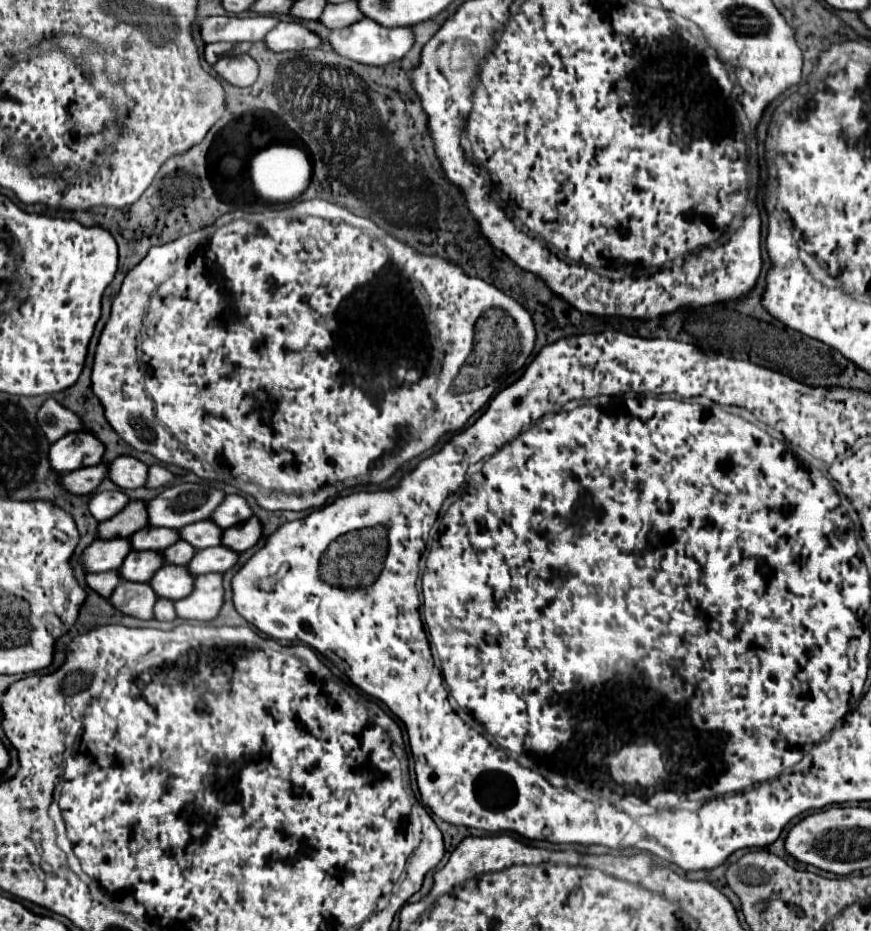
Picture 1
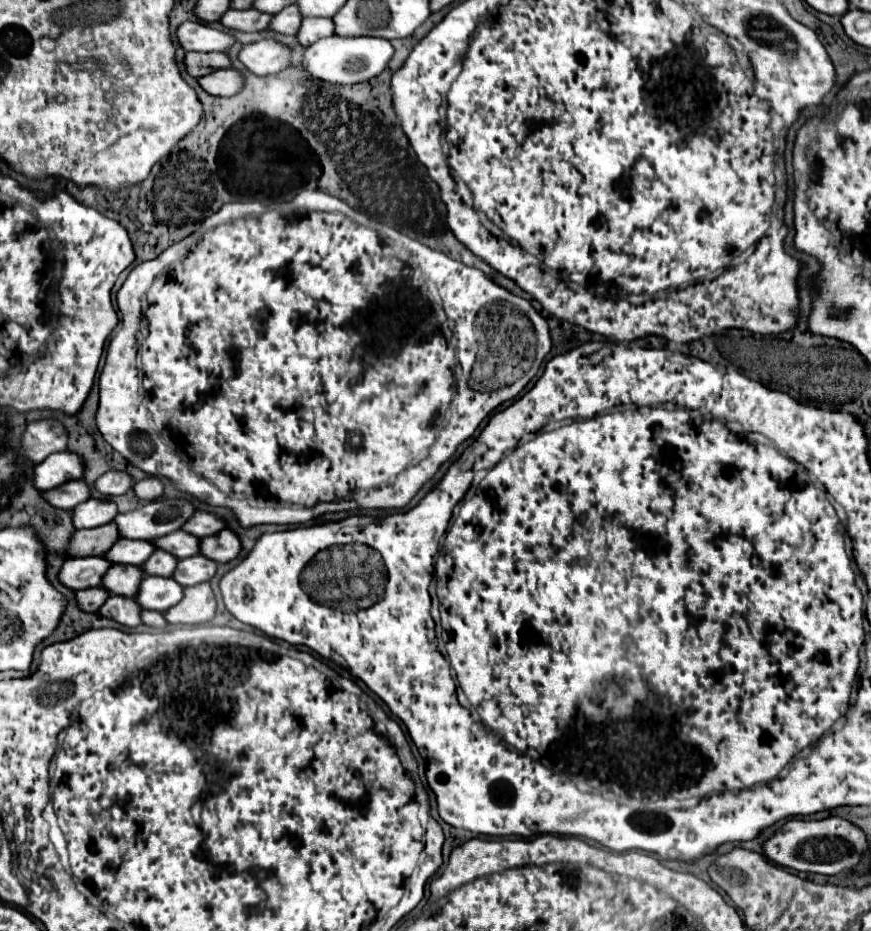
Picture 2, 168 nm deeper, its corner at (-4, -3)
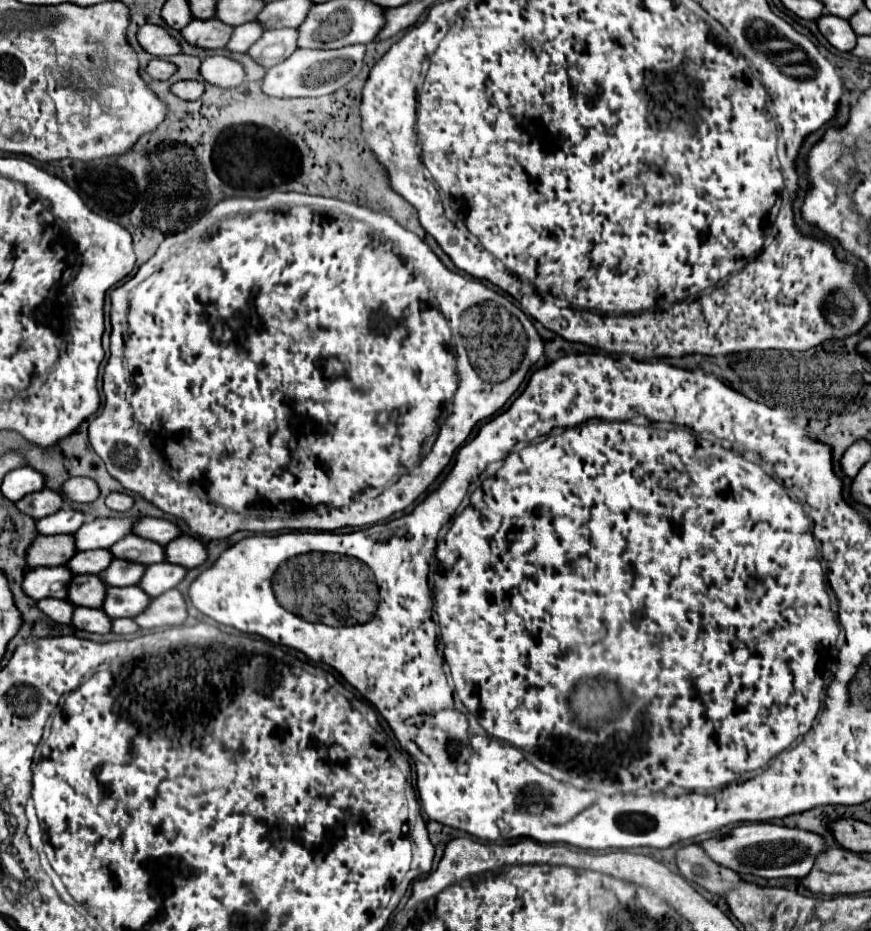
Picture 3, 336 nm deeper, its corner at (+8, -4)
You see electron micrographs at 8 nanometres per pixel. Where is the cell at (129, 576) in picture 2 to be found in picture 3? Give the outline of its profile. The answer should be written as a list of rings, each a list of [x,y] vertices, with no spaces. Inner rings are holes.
[[[75,575],[67,587],[67,601],[75,607],[97,609],[103,605],[105,583],[97,575]]]

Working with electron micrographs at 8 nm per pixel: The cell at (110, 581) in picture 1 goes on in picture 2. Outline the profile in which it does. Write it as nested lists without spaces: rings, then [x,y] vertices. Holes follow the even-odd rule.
[[[101,586],[85,588],[85,590],[77,592],[77,602],[87,612],[97,612],[107,598],[109,598],[109,592],[105,592],[105,588],[101,588]]]

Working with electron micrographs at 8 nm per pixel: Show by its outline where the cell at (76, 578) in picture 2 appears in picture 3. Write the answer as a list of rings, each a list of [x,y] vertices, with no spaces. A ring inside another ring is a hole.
[[[39,567],[23,577],[21,587],[33,601],[41,601],[45,597],[65,599],[65,585],[69,583],[69,577],[73,575],[67,567]]]

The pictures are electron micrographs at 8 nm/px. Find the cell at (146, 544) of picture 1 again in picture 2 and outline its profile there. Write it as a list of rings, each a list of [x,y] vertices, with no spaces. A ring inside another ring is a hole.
[[[119,538],[117,544],[113,544],[113,548],[105,554],[105,558],[109,558],[109,562],[113,564],[133,564],[133,566],[141,566],[147,562],[147,558],[157,550],[155,544],[151,544],[149,540],[129,540],[129,538]]]

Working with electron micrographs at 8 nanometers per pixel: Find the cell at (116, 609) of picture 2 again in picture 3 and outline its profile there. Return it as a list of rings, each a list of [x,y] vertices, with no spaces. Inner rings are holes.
[[[75,609],[71,625],[79,631],[103,635],[103,633],[109,633],[111,619],[105,617],[105,613],[101,613],[101,609]]]

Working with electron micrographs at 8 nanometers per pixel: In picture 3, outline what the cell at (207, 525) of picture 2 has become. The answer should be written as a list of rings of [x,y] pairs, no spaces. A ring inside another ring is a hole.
[[[143,517],[141,521],[135,521],[131,527],[131,533],[149,541],[157,541],[159,545],[167,545],[169,541],[173,541],[175,537],[179,537],[179,527],[165,521],[165,519],[151,519],[151,517]]]

